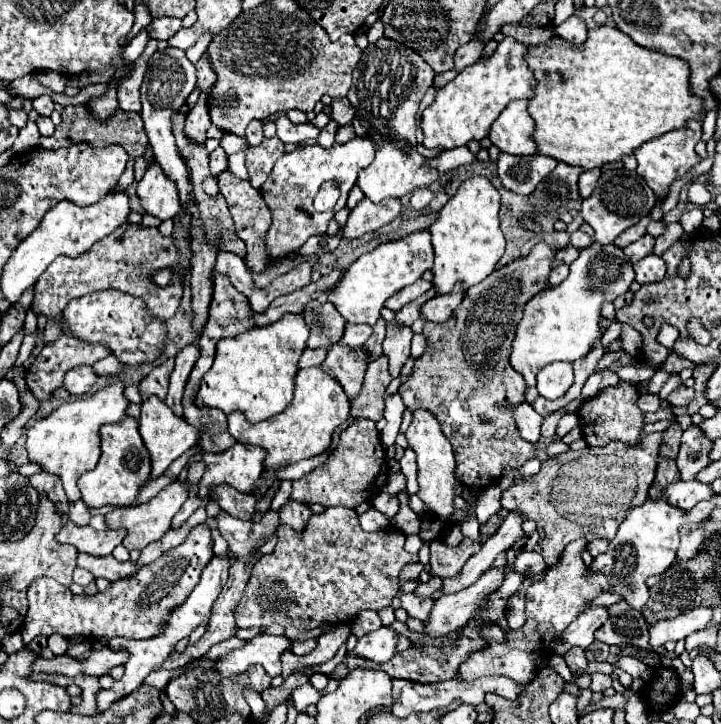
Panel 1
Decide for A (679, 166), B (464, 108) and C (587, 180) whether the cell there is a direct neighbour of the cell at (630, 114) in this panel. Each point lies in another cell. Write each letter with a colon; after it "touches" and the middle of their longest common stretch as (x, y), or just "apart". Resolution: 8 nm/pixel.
A: touches (668, 131)
B: touches (533, 71)
C: touches (593, 168)

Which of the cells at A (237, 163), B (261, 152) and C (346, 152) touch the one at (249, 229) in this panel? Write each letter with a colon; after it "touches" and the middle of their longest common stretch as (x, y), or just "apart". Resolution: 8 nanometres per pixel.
A: touches (236, 176)
B: touches (252, 185)
C: touches (270, 224)

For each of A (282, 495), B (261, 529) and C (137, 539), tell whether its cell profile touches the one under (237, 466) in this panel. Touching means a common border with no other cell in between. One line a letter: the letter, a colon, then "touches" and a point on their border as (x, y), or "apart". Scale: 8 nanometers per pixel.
A: apart
B: apart
C: touches (204, 470)

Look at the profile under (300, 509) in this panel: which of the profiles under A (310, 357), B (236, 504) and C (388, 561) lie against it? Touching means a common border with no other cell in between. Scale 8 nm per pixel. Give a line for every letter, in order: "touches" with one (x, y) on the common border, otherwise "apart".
A: apart
B: apart
C: touches (293, 529)

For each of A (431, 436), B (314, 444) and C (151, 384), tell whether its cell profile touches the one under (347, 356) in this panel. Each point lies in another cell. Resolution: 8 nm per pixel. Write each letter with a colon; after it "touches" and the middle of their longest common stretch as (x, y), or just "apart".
A: apart
B: touches (337, 380)
C: apart

